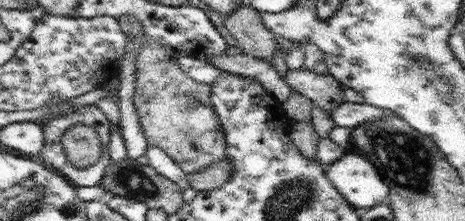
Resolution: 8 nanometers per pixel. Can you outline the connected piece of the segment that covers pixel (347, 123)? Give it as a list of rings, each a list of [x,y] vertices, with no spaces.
[[[344,101],[330,112],[330,118],[336,126],[354,129],[364,122],[380,122],[382,118],[386,118],[386,112],[386,109],[378,109],[366,102],[361,104]]]

